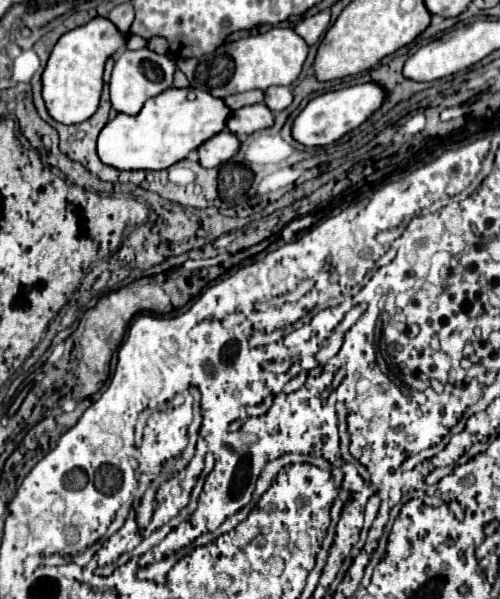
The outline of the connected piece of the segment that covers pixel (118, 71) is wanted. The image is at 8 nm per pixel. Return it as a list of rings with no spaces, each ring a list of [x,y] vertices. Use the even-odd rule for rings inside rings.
[[[127,49],[127,51],[123,51],[121,55],[115,57],[115,67],[113,67],[111,81],[109,81],[113,109],[119,113],[137,115],[147,99],[157,97],[159,93],[173,87],[173,79],[175,79],[177,69],[179,69],[177,61],[169,59],[167,55],[157,55],[149,49],[139,49],[139,51]]]

